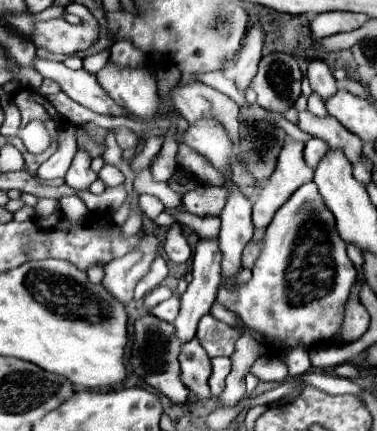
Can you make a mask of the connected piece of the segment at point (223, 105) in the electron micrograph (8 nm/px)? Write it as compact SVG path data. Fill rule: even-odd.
M190 83L184 87L174 87L170 91L172 103L178 113L192 125L198 119L216 119L228 133L228 137L236 143L240 137L240 109L238 105L224 93L204 85L204 83Z

